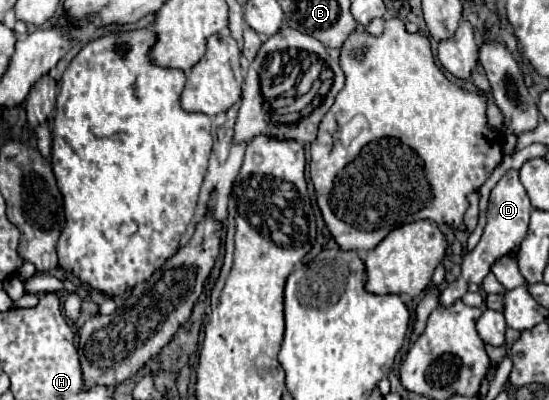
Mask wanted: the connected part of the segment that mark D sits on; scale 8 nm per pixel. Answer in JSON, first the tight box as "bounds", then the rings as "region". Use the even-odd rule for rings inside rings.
{"bounds":[440,169,530,305],"region":[[[510,169],[508,173],[502,175],[502,179],[496,183],[496,187],[490,193],[488,199],[488,209],[486,209],[486,227],[482,233],[480,243],[476,245],[476,249],[472,253],[468,253],[464,257],[461,264],[461,274],[452,283],[448,283],[442,291],[440,303],[442,305],[450,305],[456,299],[460,299],[464,293],[468,291],[468,281],[481,285],[483,279],[490,273],[492,263],[496,263],[496,259],[500,259],[502,255],[508,253],[516,253],[520,249],[520,243],[528,231],[528,221],[530,221],[530,199],[526,195],[526,189],[522,187],[520,179],[518,179],[518,171]]]}

